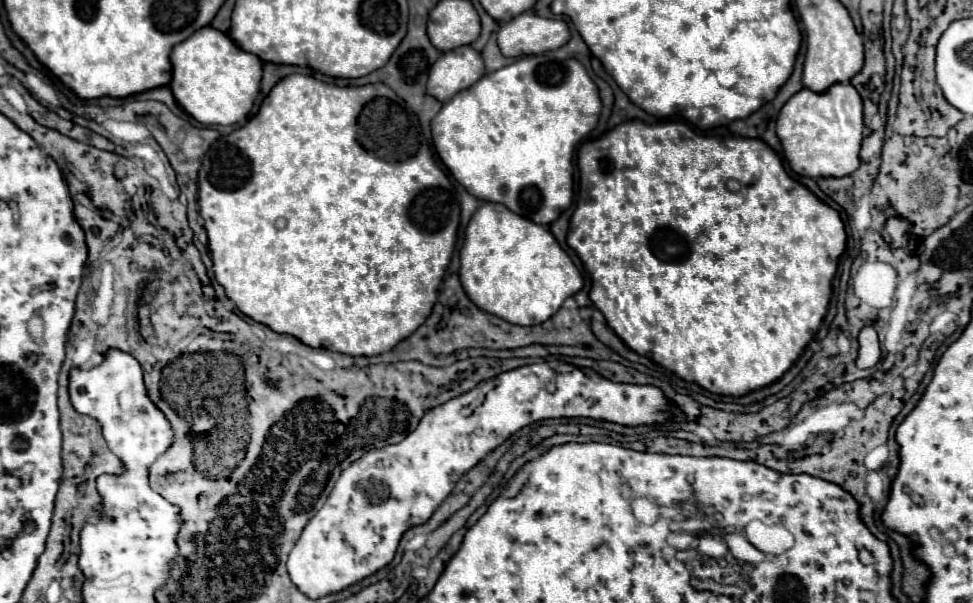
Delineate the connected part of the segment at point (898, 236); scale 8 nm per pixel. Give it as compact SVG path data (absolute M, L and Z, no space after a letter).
M900 216L896 218L888 218L886 222L886 234L888 234L888 242L894 246L894 248L900 248L900 246L906 246L908 244L908 238L910 238L910 228L908 228L908 222Z

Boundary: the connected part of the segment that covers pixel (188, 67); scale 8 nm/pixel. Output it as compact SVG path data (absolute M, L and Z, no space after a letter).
M212 26L196 30L190 38L174 46L172 54L172 82L176 102L202 124L238 124L244 122L260 92L262 60L256 54L246 54L232 38Z

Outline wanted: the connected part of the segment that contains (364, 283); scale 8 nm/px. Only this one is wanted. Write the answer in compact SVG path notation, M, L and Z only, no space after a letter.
M290 74L270 90L258 114L248 124L210 146L198 174L198 206L208 232L216 280L224 286L228 298L240 308L242 314L266 324L278 334L290 334L312 348L326 348L348 356L384 354L424 324L432 312L438 286L454 252L460 224L460 204L450 178L436 164L434 154L416 122L418 120L412 110L408 110L406 102L398 94L394 98L394 90L386 84L366 84L358 88L336 86L314 76Z

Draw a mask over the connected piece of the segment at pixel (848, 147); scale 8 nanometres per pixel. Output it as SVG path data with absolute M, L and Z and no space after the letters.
M834 84L820 94L802 88L784 104L776 120L776 134L790 168L800 176L810 178L842 178L856 172L860 166L858 154L864 136L862 132L862 98L852 84Z

